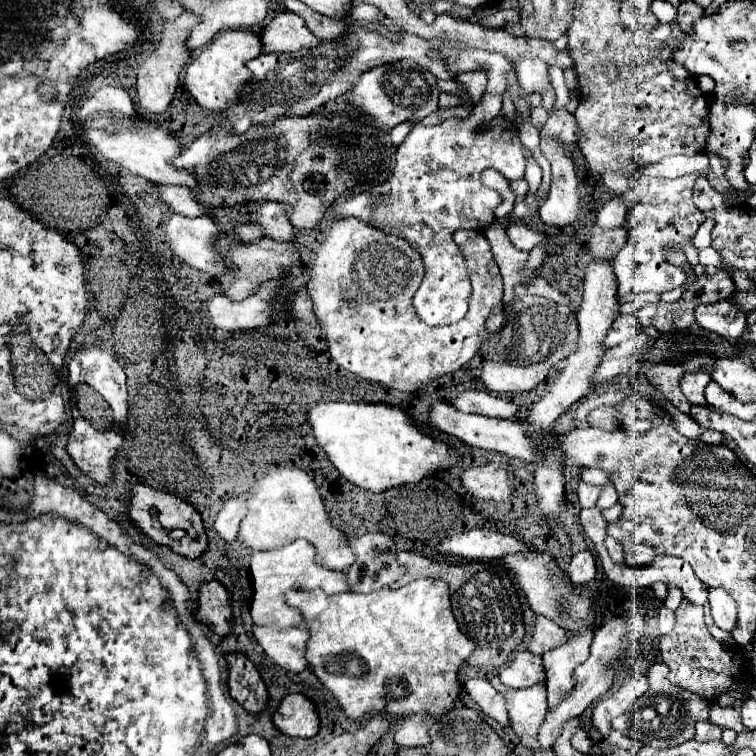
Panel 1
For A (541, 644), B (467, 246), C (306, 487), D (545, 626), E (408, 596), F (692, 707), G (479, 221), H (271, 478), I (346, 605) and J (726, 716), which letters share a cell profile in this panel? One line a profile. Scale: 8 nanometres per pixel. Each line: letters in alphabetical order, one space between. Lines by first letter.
A D
B
C H
E I
F
G
J

